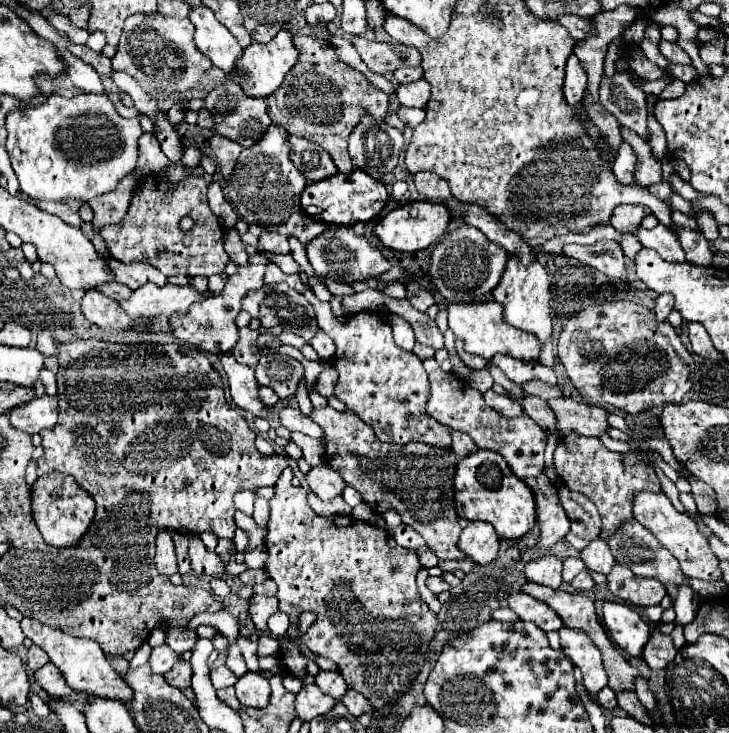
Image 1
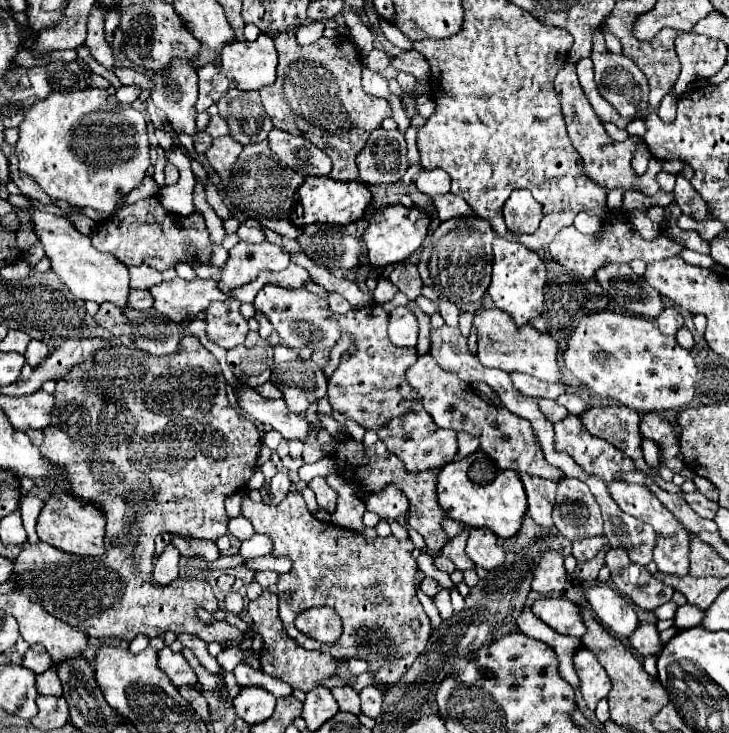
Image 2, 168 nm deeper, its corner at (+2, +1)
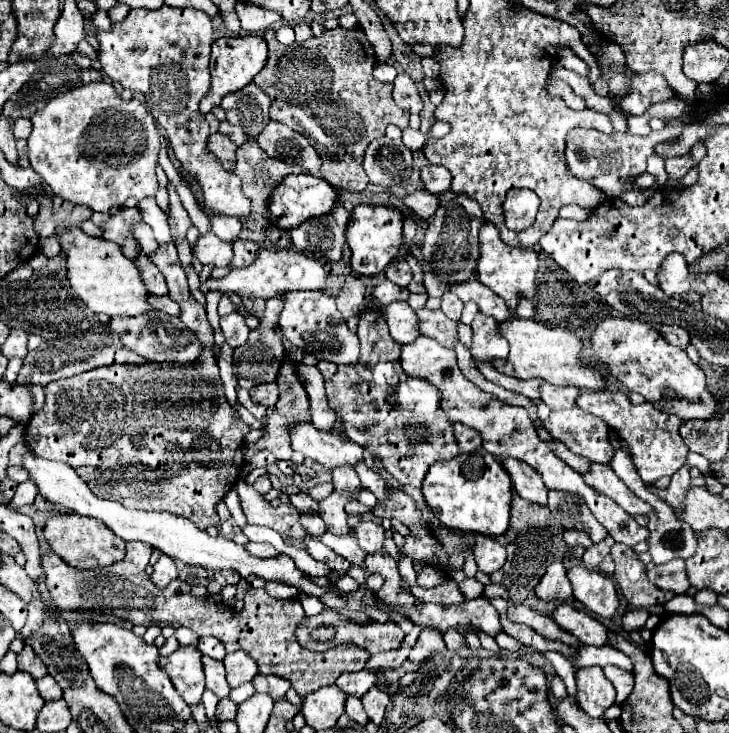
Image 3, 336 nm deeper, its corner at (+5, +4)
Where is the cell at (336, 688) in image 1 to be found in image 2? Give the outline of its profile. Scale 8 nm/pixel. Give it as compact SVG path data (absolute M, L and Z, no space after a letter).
M343 686L343 688L333 688L331 690L335 700L339 702L339 708L343 712L349 712L349 714L355 714L359 716L361 714L361 706L359 706L359 694L351 688L351 686Z

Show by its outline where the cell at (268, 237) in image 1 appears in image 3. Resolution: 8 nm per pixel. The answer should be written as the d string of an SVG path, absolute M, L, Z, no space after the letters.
M212 215L212 231L222 239L232 243L234 239L238 239L240 231L242 231L242 223L238 217L228 217L228 215Z

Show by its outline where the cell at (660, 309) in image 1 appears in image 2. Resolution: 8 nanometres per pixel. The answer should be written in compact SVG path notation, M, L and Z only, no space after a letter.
M665 308L663 314L659 314L659 318L655 322L665 336L675 336L677 330L681 330L685 326L683 316L675 308Z

